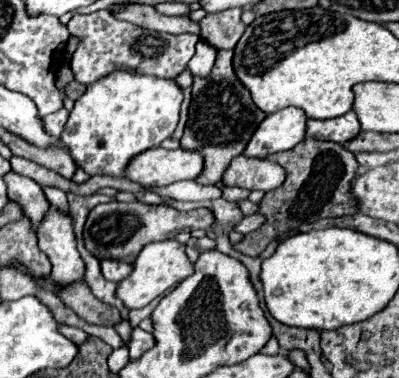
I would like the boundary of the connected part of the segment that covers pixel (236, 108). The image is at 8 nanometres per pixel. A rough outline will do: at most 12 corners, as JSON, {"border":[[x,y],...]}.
{"border":[[218,50],[194,76],[180,144],[204,156],[196,182],[220,182],[266,114]]}

